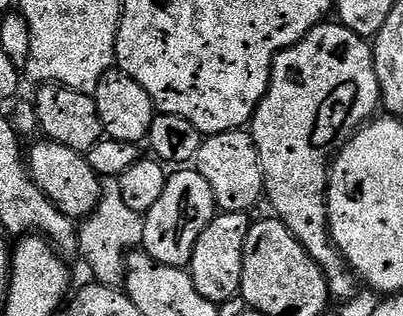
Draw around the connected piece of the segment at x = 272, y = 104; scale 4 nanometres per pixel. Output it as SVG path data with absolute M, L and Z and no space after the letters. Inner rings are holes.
M324 22L311 28L301 42L279 53L271 67L267 92L249 125L259 151L266 199L271 199L274 215L317 262L334 299L349 299L357 277L331 241L327 221L329 169L347 141L376 115L375 107L380 104L372 45L344 24Z

